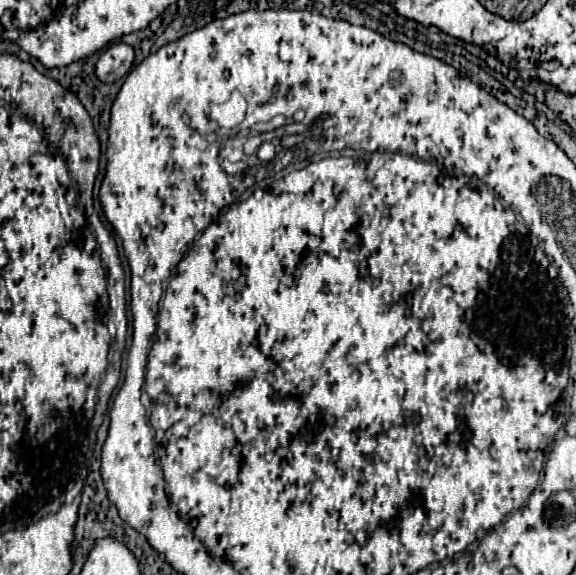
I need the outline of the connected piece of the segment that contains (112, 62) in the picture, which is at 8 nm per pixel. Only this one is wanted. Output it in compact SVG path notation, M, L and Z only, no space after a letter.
M126 43L110 45L96 63L96 75L104 83L114 83L122 79L134 63L134 49Z

